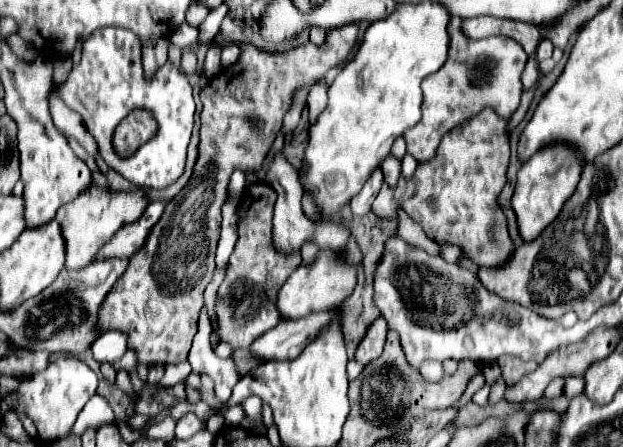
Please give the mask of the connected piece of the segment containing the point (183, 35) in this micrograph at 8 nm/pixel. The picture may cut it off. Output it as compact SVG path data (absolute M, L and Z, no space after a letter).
M184 21L178 28L175 28L171 42L181 49L182 46L198 43L198 30Z

